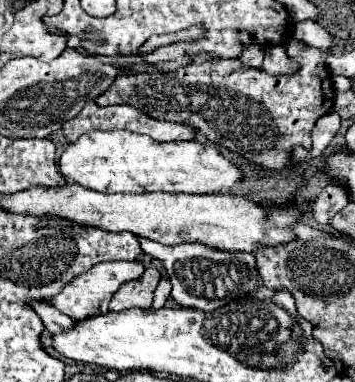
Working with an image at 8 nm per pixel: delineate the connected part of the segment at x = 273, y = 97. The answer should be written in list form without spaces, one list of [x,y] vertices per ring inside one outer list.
[[[289,39],[285,49],[287,57],[299,63],[299,69],[293,75],[267,75],[261,69],[242,64],[239,59],[203,61],[189,63],[171,73],[121,73],[95,101],[101,107],[125,103],[155,119],[187,123],[209,141],[223,145],[257,165],[281,171],[287,165],[279,163],[289,161],[293,145],[311,147],[311,131],[317,119],[333,109],[335,97],[331,73],[325,63],[329,51],[297,39]]]

